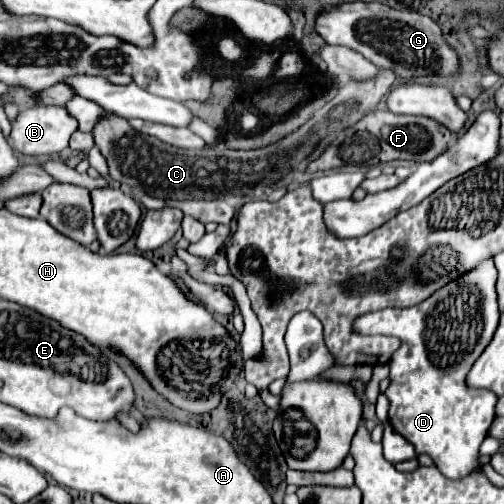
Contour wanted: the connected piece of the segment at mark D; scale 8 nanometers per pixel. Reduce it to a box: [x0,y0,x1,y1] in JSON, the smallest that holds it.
[355,258,499,478]

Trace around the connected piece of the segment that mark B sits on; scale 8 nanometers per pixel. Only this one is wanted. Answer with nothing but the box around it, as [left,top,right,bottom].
[9,104,77,156]

